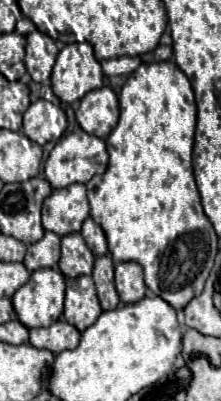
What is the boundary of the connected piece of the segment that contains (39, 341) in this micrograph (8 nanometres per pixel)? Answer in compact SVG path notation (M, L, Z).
M58 319L50 327L30 331L30 343L38 349L48 349L54 355L58 355L64 349L76 349L78 341L80 341L80 331L64 319Z

